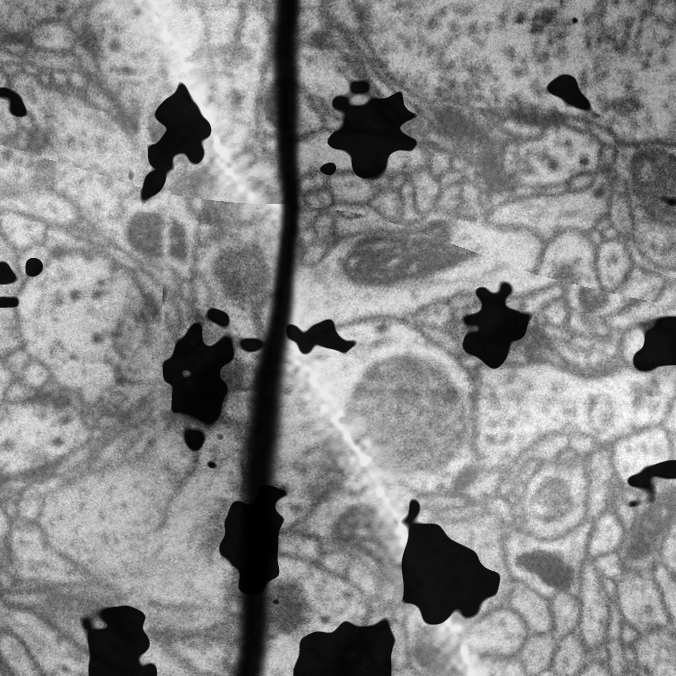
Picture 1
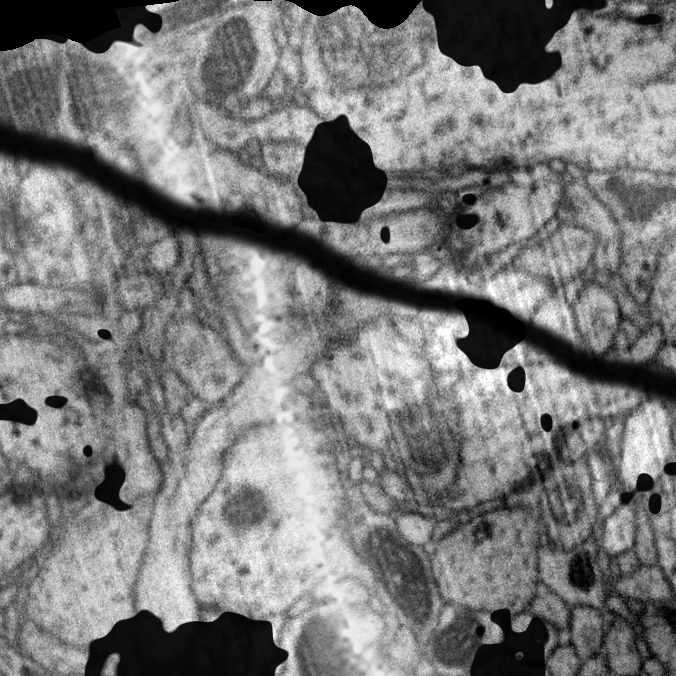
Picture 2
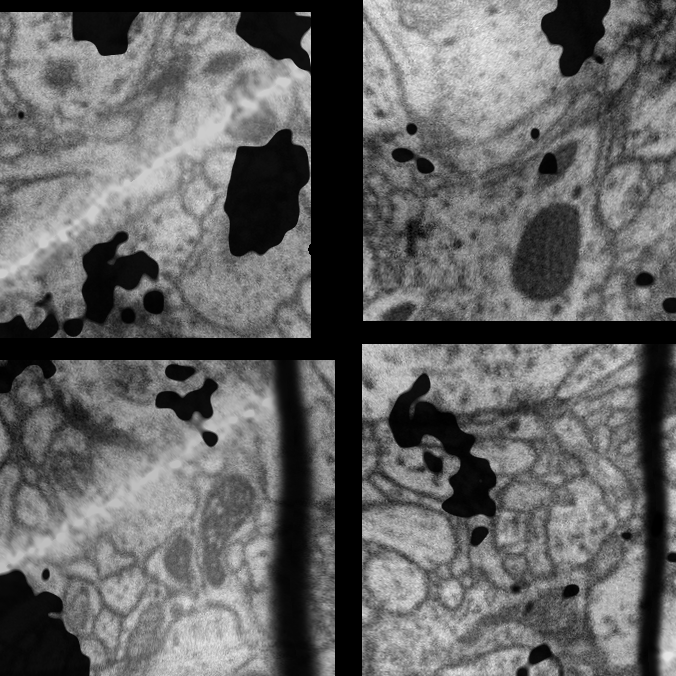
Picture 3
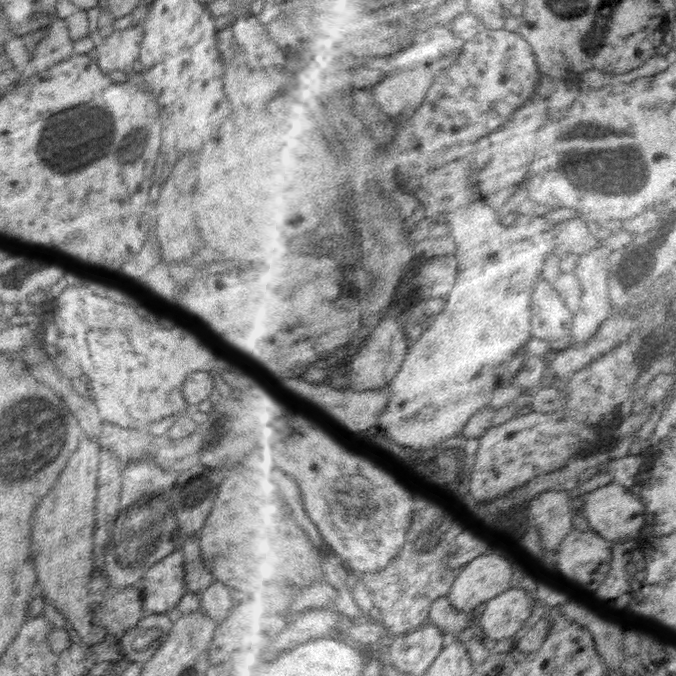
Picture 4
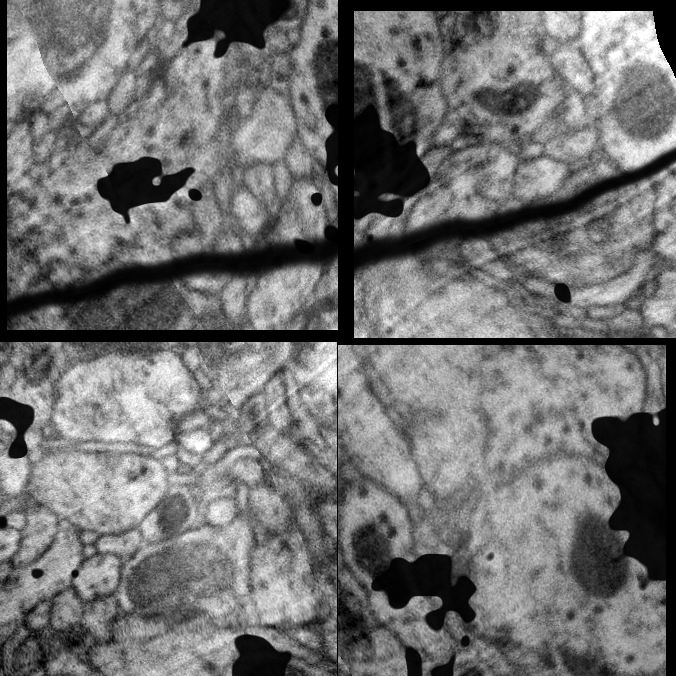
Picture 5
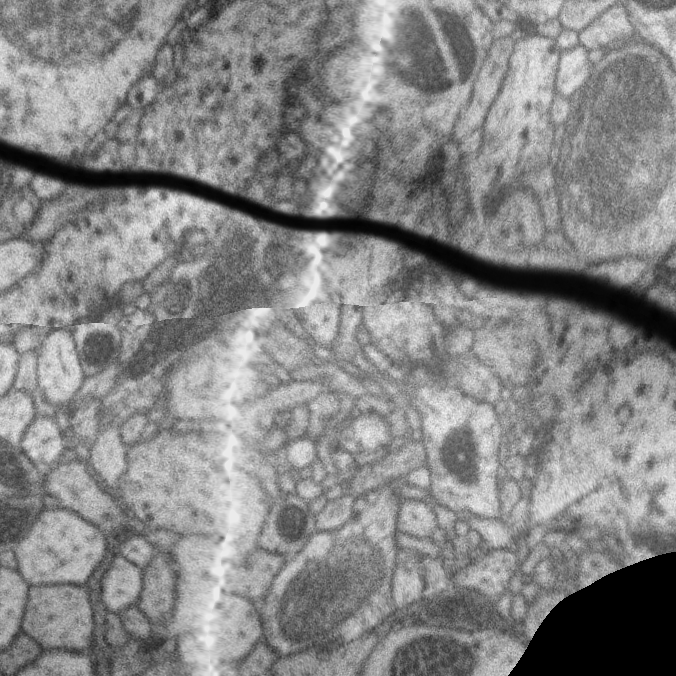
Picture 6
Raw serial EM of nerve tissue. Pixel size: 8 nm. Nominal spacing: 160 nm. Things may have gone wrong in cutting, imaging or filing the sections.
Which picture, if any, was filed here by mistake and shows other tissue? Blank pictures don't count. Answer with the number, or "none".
none

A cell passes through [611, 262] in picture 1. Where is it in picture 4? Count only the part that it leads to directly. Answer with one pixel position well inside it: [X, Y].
[506, 615]

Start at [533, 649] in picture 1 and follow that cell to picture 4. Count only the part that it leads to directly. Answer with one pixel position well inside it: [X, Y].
[120, 613]

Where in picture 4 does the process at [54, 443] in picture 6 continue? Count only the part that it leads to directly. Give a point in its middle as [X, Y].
[416, 654]

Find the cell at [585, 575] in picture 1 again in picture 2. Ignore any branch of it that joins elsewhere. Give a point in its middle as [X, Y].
[620, 648]

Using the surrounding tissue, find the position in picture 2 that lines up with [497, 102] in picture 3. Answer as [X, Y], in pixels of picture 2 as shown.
[106, 608]

